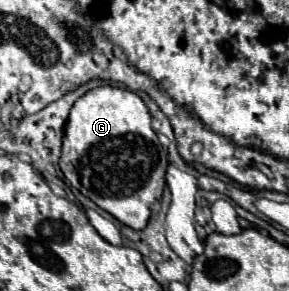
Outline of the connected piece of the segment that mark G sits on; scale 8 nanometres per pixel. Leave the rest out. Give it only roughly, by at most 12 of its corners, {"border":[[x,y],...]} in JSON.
{"border":[[98,86],[70,110],[58,166],[142,230],[168,152],[144,100]]}

